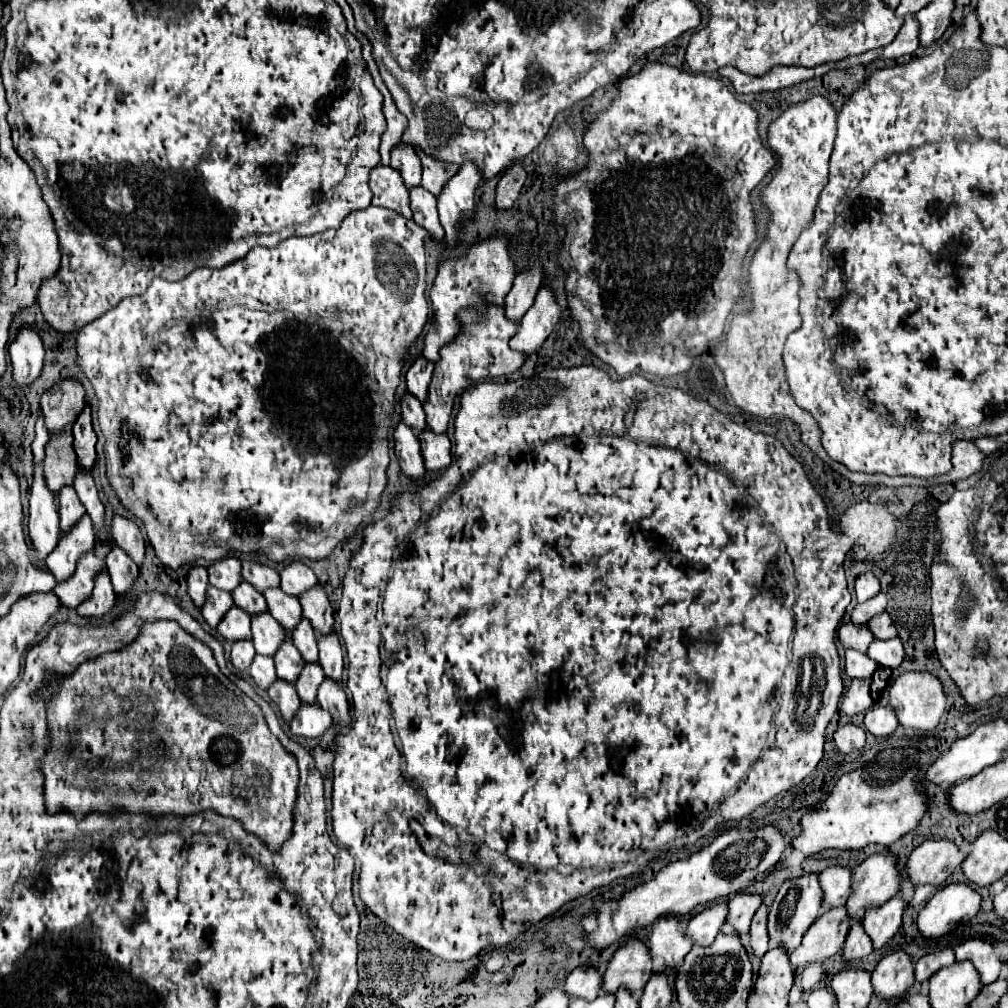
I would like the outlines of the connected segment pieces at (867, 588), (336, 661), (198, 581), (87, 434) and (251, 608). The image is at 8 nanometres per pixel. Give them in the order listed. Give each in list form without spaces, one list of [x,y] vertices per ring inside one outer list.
[[[865,573],[859,575],[855,581],[855,595],[857,595],[857,603],[863,603],[871,597],[875,597],[879,593],[879,579],[873,573]]]
[[[333,631],[329,637],[319,637],[319,665],[325,671],[325,677],[331,681],[343,681],[343,657],[341,657],[341,641]]]
[[[203,567],[191,569],[189,577],[187,577],[187,585],[189,585],[189,595],[191,595],[193,603],[201,609],[203,601],[205,601],[205,595],[207,595],[207,589],[209,589],[207,569],[203,569]]]
[[[77,419],[73,425],[73,449],[77,465],[83,465],[83,469],[93,469],[95,465],[95,441],[97,435],[91,427],[91,419]]]
[[[241,581],[239,587],[231,595],[233,595],[235,605],[239,609],[243,609],[247,615],[255,615],[255,613],[265,613],[267,611],[265,597],[259,595],[247,581]]]

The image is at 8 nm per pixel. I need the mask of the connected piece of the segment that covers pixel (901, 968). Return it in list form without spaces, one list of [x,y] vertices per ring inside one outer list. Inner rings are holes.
[[[893,951],[885,955],[873,971],[873,989],[875,997],[883,1001],[901,999],[915,983],[913,961],[905,951]],[[899,993],[899,995],[887,995]]]

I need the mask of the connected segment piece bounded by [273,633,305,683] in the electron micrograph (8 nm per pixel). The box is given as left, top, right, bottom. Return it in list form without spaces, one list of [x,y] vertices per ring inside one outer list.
[[[287,633],[287,641],[279,647],[279,651],[275,653],[275,669],[277,669],[277,677],[287,681],[287,683],[295,683],[299,673],[303,671],[303,659],[299,657],[299,651],[295,649],[293,641],[291,641],[291,633]]]

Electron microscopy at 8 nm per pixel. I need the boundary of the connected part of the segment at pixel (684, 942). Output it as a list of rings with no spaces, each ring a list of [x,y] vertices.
[[[663,917],[653,927],[653,933],[647,941],[649,955],[659,971],[673,971],[683,965],[685,955],[691,951],[691,939],[685,935],[685,921]]]

